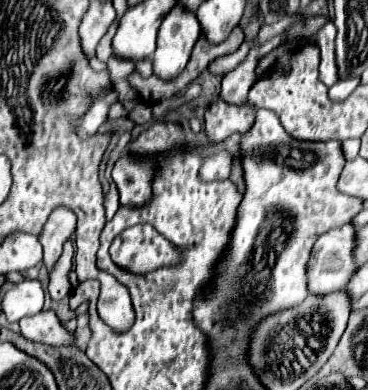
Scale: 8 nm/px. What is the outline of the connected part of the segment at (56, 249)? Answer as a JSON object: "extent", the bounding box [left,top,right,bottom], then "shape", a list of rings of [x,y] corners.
{"extent":[39,206,77,272],"shape":[[[57,206],[51,212],[43,232],[39,234],[39,242],[43,244],[43,264],[47,266],[49,272],[53,270],[57,258],[61,256],[65,240],[73,234],[75,224],[77,224],[75,214],[67,206]]]}

